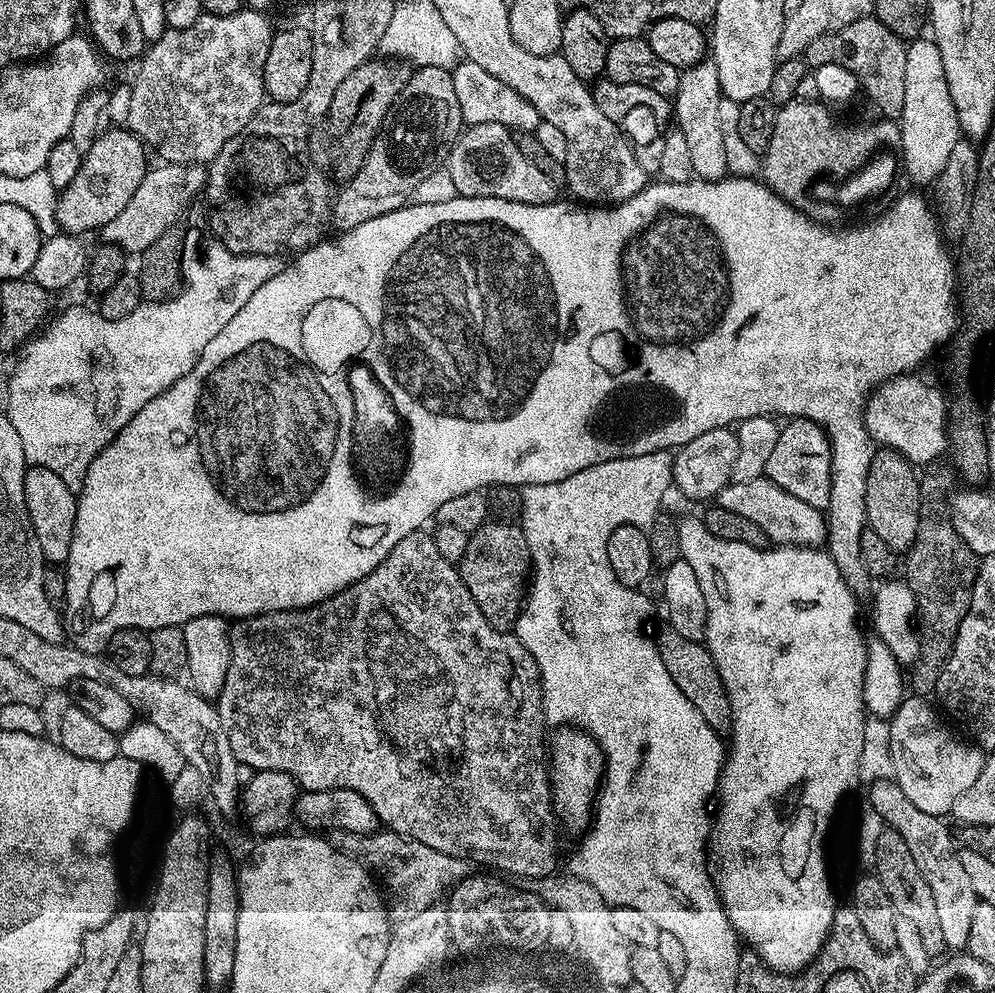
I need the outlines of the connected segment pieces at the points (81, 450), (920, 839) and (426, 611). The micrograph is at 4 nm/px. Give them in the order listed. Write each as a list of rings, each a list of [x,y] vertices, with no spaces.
[[[215,247],[205,250],[200,264],[194,265],[189,272],[187,269],[186,279],[183,281],[180,291],[167,299],[162,308],[149,309],[146,305],[140,304],[130,314],[126,314],[126,318],[117,320],[107,320],[105,316],[100,315],[99,311],[93,309],[91,312],[88,308],[68,308],[52,325],[49,323],[43,329],[42,335],[28,342],[22,352],[24,357],[17,362],[16,369],[13,370],[12,377],[8,380],[6,411],[14,430],[18,430],[18,439],[22,441],[22,450],[26,454],[29,465],[54,470],[54,474],[58,474],[58,478],[62,478],[62,482],[66,482],[68,488],[79,489],[86,478],[86,470],[90,470],[90,462],[94,462],[96,455],[123,430],[126,422],[130,422],[130,418],[134,418],[134,414],[138,414],[138,410],[142,410],[142,406],[146,406],[146,402],[158,398],[158,394],[162,394],[167,388],[174,386],[178,382],[178,378],[186,375],[198,362],[202,350],[206,350],[206,345],[222,331],[222,326],[226,326],[226,322],[230,322],[230,318],[234,318],[234,314],[238,314],[238,310],[242,310],[242,306],[246,306],[250,294],[254,294],[254,290],[258,290],[258,286],[270,282],[270,278],[274,278],[274,274],[278,274],[285,266],[285,261],[280,256],[262,256],[258,252],[249,256],[237,256],[228,248]]]
[[[879,780],[867,789],[866,804],[877,811],[887,827],[892,828],[906,841],[918,870],[922,870],[922,878],[926,878],[926,886],[930,886],[930,894],[934,894],[934,907],[938,910],[938,922],[942,926],[942,938],[946,938],[946,949],[967,949],[970,938],[970,921],[974,919],[977,906],[976,891],[973,883],[962,867],[957,841],[948,833],[945,821],[934,814],[926,814],[926,810],[918,810],[906,794],[897,786],[896,781]]]
[[[421,530],[406,534],[406,538],[402,538],[402,542],[398,542],[398,546],[394,546],[394,550],[390,550],[390,554],[386,554],[386,558],[382,558],[382,562],[370,574],[366,574],[366,578],[354,582],[336,596],[323,600],[321,604],[311,604],[309,608],[295,608],[289,612],[267,612],[265,616],[245,616],[237,619],[231,625],[228,641],[230,642],[230,666],[226,670],[226,682],[222,686],[219,696],[215,697],[214,703],[218,717],[222,720],[222,730],[226,732],[228,747],[233,751],[234,759],[243,767],[245,764],[248,770],[257,772],[282,770],[282,774],[290,774],[296,779],[296,783],[301,789],[309,792],[330,790],[331,788],[358,790],[358,794],[362,794],[362,798],[366,798],[366,802],[370,802],[370,806],[374,806],[377,821],[387,831],[396,832],[400,836],[408,836],[412,840],[430,846],[430,850],[438,850],[447,856],[462,858],[473,865],[485,864],[488,867],[485,869],[495,870],[497,873],[507,874],[509,877],[528,876],[529,881],[534,881],[540,879],[542,875],[550,875],[557,871],[556,832],[552,829],[551,822],[544,817],[553,807],[552,794],[547,783],[539,784],[538,781],[532,780],[532,776],[540,776],[543,772],[545,775],[546,772],[546,740],[544,744],[546,721],[544,719],[544,701],[540,691],[540,671],[536,660],[528,653],[526,646],[522,646],[522,642],[516,639],[515,635],[499,632],[494,626],[490,626],[490,622],[486,622],[482,610],[478,610],[478,602],[474,602],[474,598],[470,598],[470,590],[466,590],[466,586],[462,582],[459,567],[446,558],[442,558],[438,546],[434,546],[432,537],[427,531]]]

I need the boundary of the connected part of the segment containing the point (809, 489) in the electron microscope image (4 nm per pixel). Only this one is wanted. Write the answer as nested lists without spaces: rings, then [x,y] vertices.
[[[789,419],[780,429],[763,475],[782,486],[782,490],[794,494],[794,498],[802,498],[802,502],[810,502],[815,508],[827,509],[832,489],[832,447],[824,429],[812,420]]]

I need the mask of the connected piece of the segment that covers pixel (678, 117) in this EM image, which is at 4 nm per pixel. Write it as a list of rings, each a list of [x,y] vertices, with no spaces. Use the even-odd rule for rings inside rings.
[[[705,58],[700,63],[683,69],[674,97],[675,127],[686,138],[690,150],[692,175],[698,180],[723,180],[730,169],[726,160],[725,143],[721,131],[718,102],[722,97],[716,63]]]

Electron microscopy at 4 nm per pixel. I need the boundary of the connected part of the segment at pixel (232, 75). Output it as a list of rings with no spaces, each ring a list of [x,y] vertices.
[[[202,14],[194,26],[185,28],[168,28],[157,40],[151,41],[147,45],[143,56],[139,57],[138,65],[140,69],[136,72],[136,77],[132,80],[132,93],[128,96],[128,121],[126,127],[128,131],[133,132],[149,149],[152,148],[160,155],[161,161],[170,164],[199,164],[207,165],[254,118],[254,114],[265,103],[266,93],[264,90],[264,67],[266,66],[266,54],[270,50],[270,42],[274,35],[274,28],[268,24],[232,24],[236,22],[214,22],[213,17],[208,14]]]

